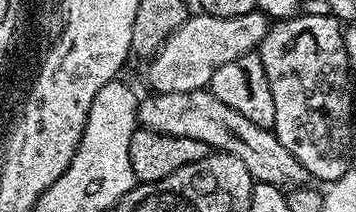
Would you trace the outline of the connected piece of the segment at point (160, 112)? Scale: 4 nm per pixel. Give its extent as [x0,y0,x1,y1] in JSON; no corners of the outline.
[136,89,310,188]

